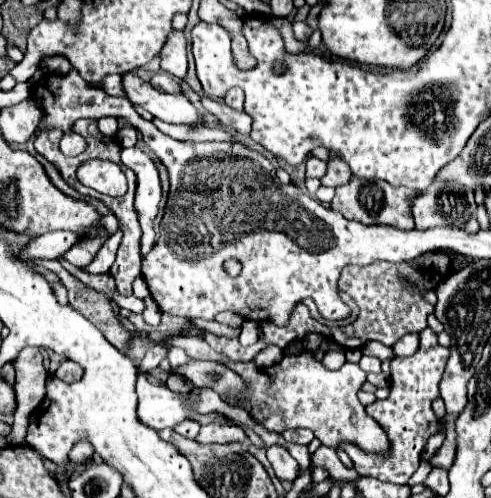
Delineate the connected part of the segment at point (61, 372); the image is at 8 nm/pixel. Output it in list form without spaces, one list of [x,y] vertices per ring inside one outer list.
[[[64,360],[64,362],[60,364],[60,368],[58,368],[54,374],[56,374],[62,382],[72,384],[72,382],[76,382],[76,380],[80,380],[80,378],[82,378],[82,368],[80,368],[76,362]]]

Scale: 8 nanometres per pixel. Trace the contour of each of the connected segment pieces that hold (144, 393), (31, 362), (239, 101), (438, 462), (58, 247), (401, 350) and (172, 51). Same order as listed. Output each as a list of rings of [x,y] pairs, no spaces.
[[[142,371],[139,372],[138,418],[154,430],[174,428],[180,422],[188,420],[194,414],[194,402],[200,398],[200,392],[192,390],[188,394],[174,392],[168,386],[150,384]]]
[[[24,348],[14,360],[16,366],[16,400],[18,408],[14,414],[12,434],[8,436],[8,444],[24,444],[28,418],[42,404],[46,396],[46,368],[42,364],[42,354],[38,348]]]
[[[234,88],[224,96],[224,102],[234,110],[242,110],[244,108],[244,92],[240,88]]]
[[[445,415],[444,420],[448,422],[448,434],[444,444],[440,446],[440,450],[430,458],[432,466],[440,466],[440,468],[450,468],[456,457],[456,432],[455,421],[457,416]]]
[[[52,232],[46,234],[42,238],[32,240],[32,244],[17,254],[21,261],[29,261],[32,259],[57,259],[62,252],[66,252],[74,242],[76,242],[76,234],[72,232]]]
[[[408,334],[402,336],[394,346],[392,346],[396,356],[412,356],[418,350],[418,334]]]
[[[172,28],[168,32],[164,48],[160,50],[160,58],[164,72],[170,72],[176,78],[184,78],[188,70],[188,60],[186,60],[186,40],[182,30]]]

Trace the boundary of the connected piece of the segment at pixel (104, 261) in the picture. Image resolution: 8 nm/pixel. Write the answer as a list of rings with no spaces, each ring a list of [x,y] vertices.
[[[118,229],[117,232],[102,245],[102,248],[100,248],[92,263],[83,269],[91,274],[109,272],[110,267],[115,261],[122,235],[122,231]]]

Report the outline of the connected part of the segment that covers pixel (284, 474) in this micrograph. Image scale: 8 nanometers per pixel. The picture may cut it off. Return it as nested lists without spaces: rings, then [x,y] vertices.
[[[274,444],[268,448],[268,460],[276,472],[276,476],[280,480],[294,480],[298,476],[298,462],[290,456],[290,452],[280,446],[280,444]]]

